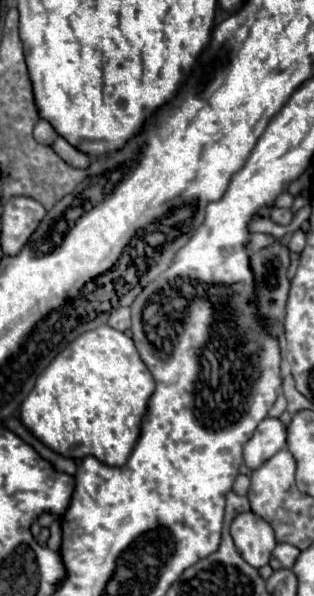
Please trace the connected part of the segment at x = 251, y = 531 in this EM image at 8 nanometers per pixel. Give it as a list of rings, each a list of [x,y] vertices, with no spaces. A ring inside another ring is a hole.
[[[240,513],[234,519],[230,533],[236,547],[240,549],[240,555],[252,567],[258,569],[262,565],[268,565],[270,553],[276,547],[276,539],[272,527],[262,517],[254,513]]]

